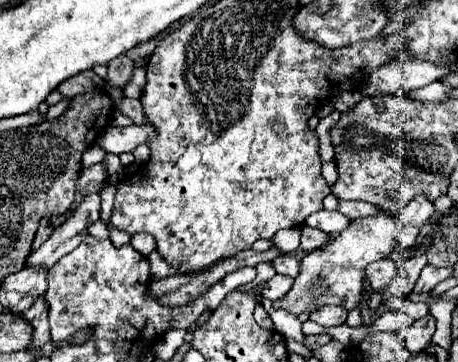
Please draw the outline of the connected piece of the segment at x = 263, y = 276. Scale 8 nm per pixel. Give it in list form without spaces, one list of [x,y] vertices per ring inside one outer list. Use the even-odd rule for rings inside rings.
[[[262,262],[256,266],[257,276],[250,284],[240,286],[238,290],[241,292],[249,292],[251,289],[257,287],[257,285],[264,284],[276,275],[276,270],[271,262]]]

